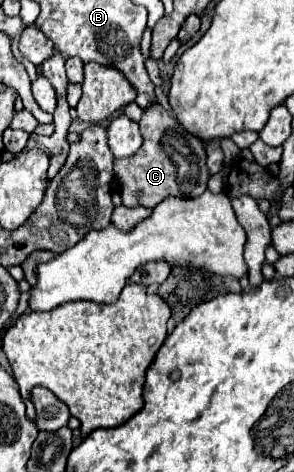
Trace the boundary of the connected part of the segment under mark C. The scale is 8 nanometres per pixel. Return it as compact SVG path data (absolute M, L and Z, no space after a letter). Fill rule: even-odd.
M160 103L144 109L140 119L140 133L144 143L138 153L134 157L114 161L114 175L120 183L122 205L152 209L168 195L198 197L206 191L210 173L206 167L204 143L188 133Z

